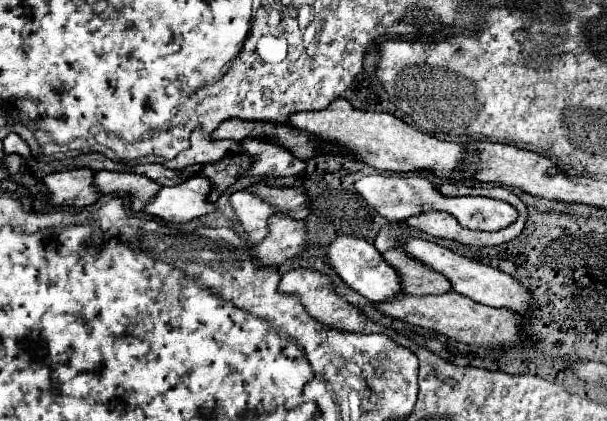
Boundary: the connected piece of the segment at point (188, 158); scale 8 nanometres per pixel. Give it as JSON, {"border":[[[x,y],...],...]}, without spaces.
{"border":[[[195,129],[191,133],[191,147],[183,153],[179,153],[173,161],[163,161],[167,169],[183,169],[189,165],[203,165],[203,163],[215,163],[223,159],[227,153],[241,153],[241,143],[233,141],[211,141],[207,135],[201,133],[201,129]]]}

